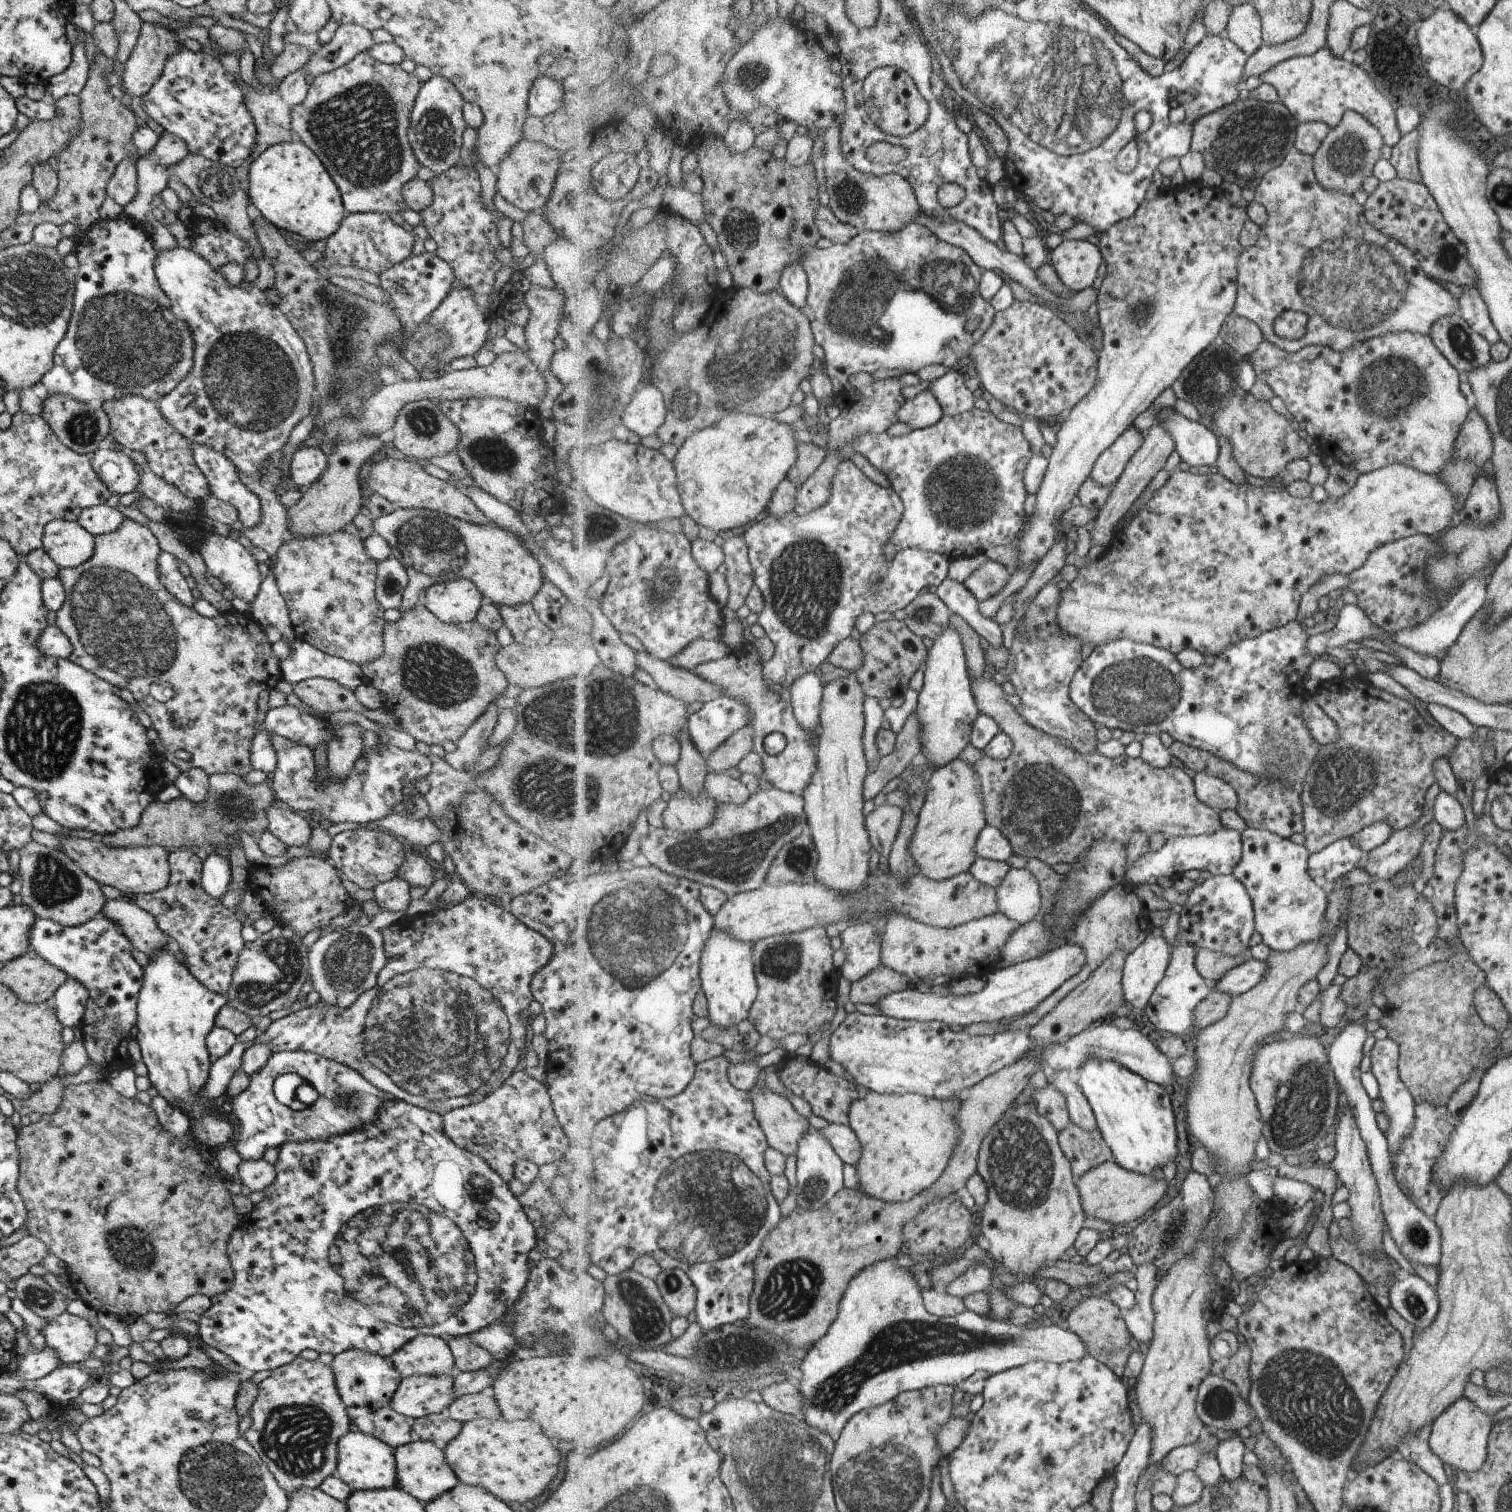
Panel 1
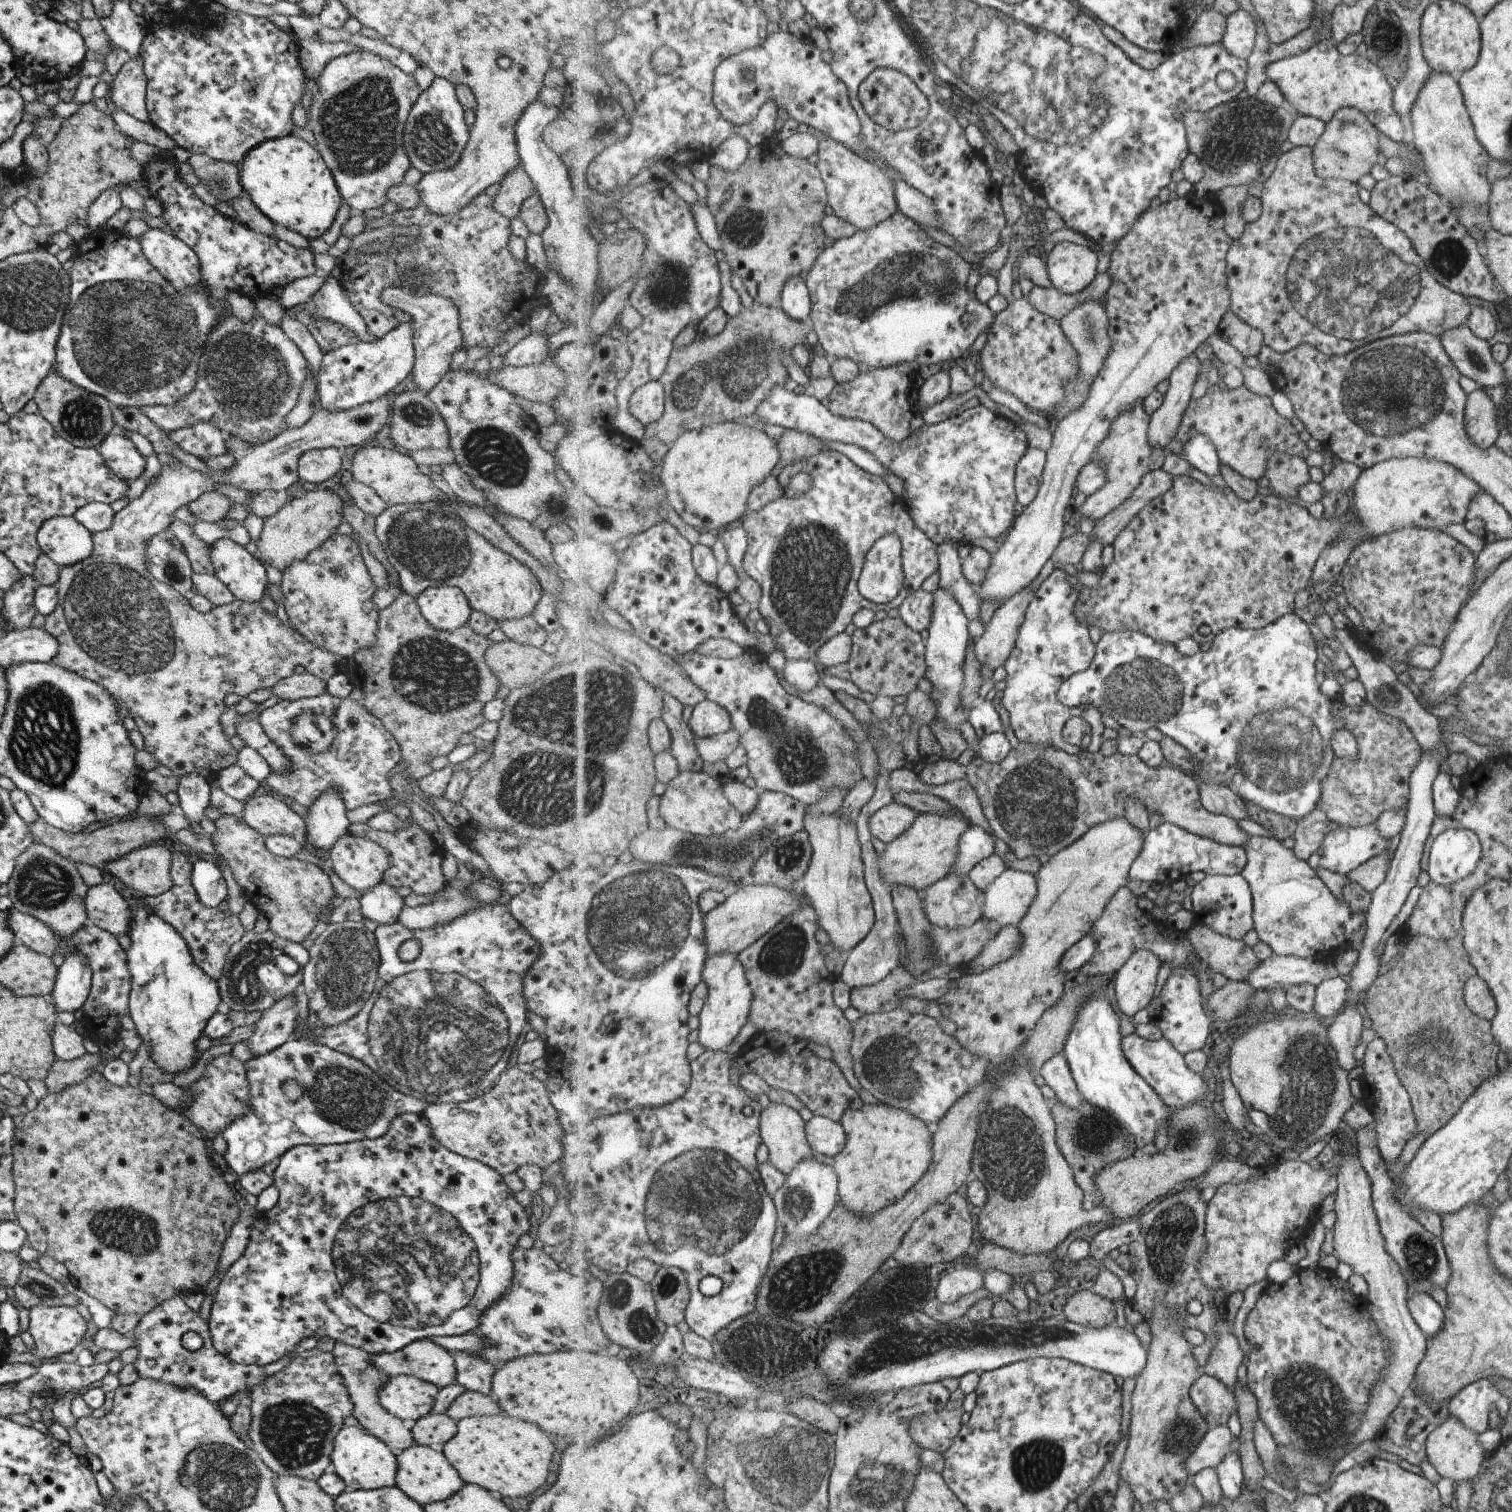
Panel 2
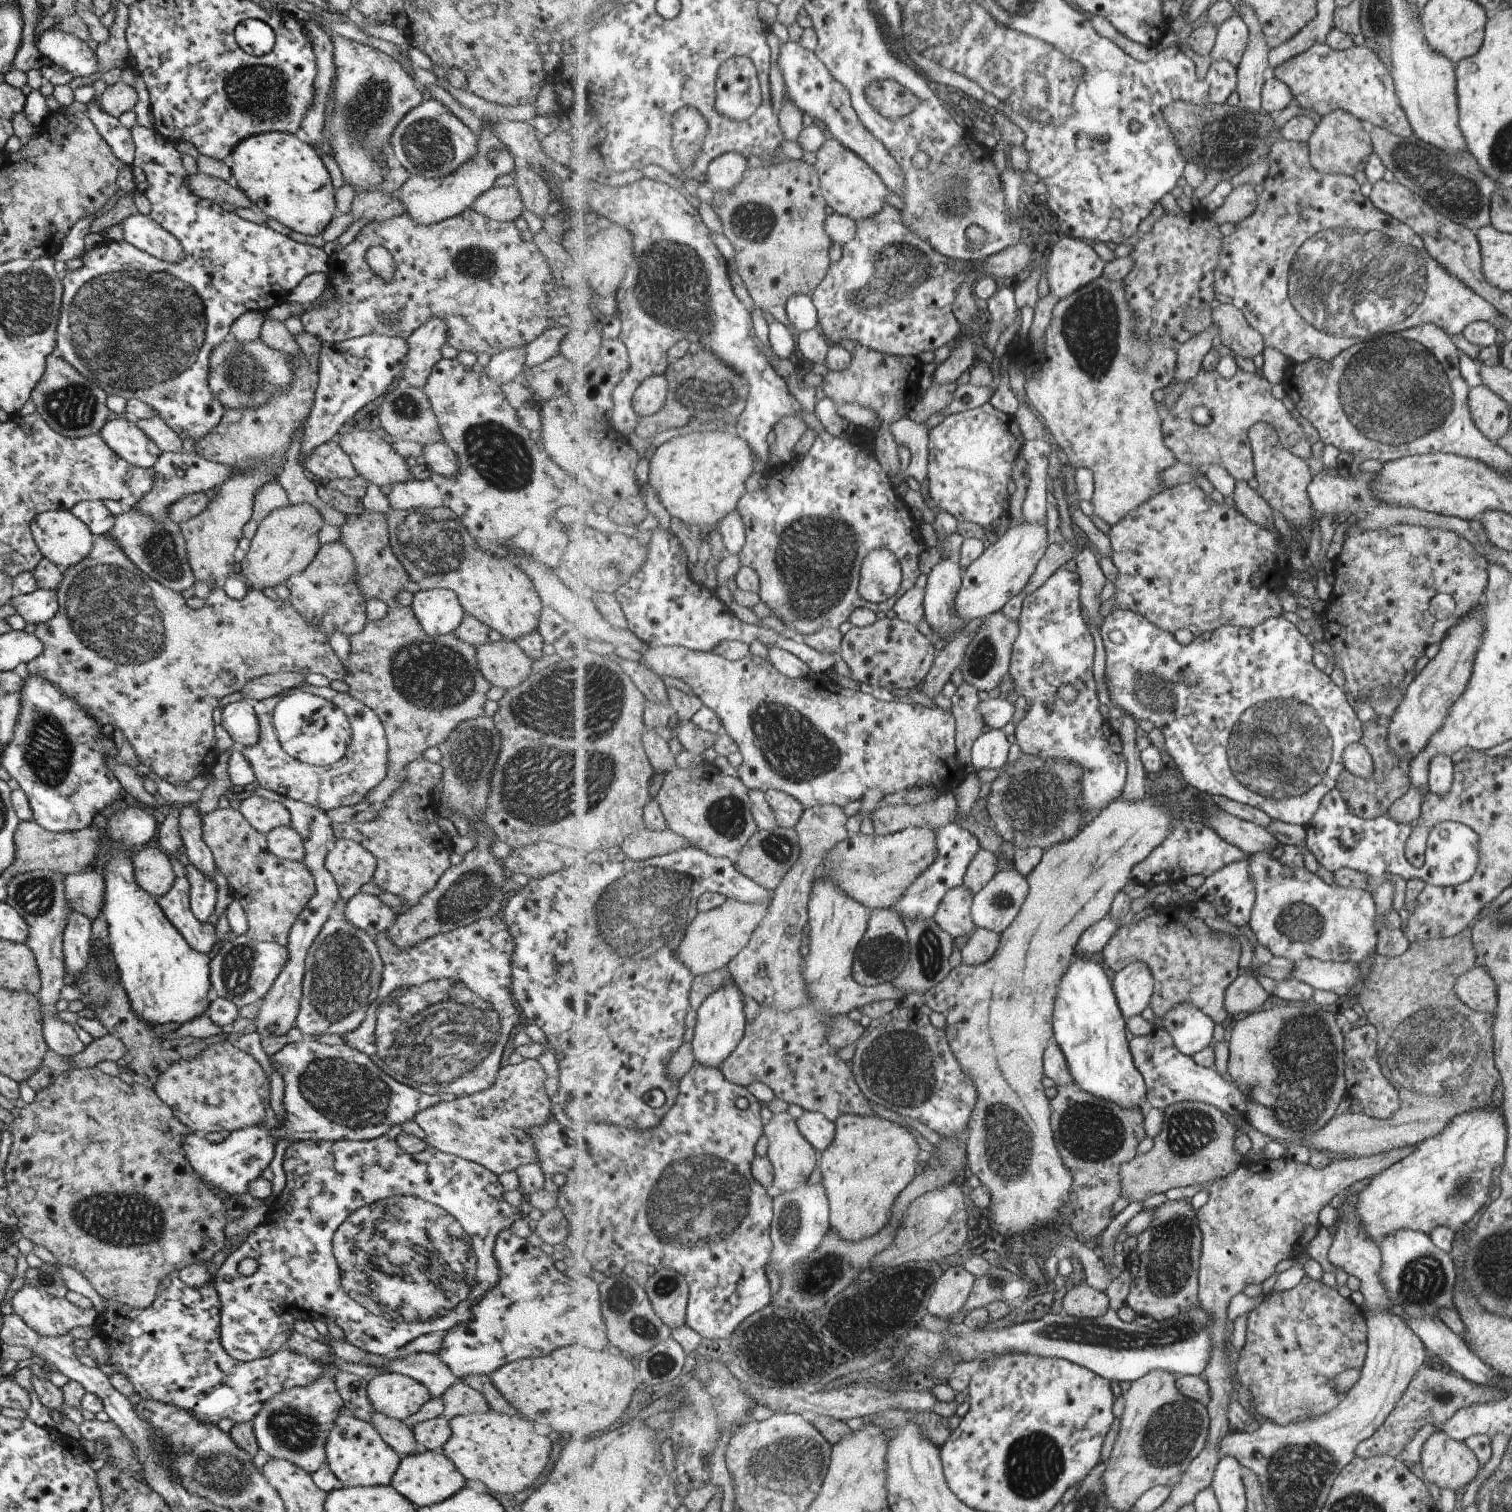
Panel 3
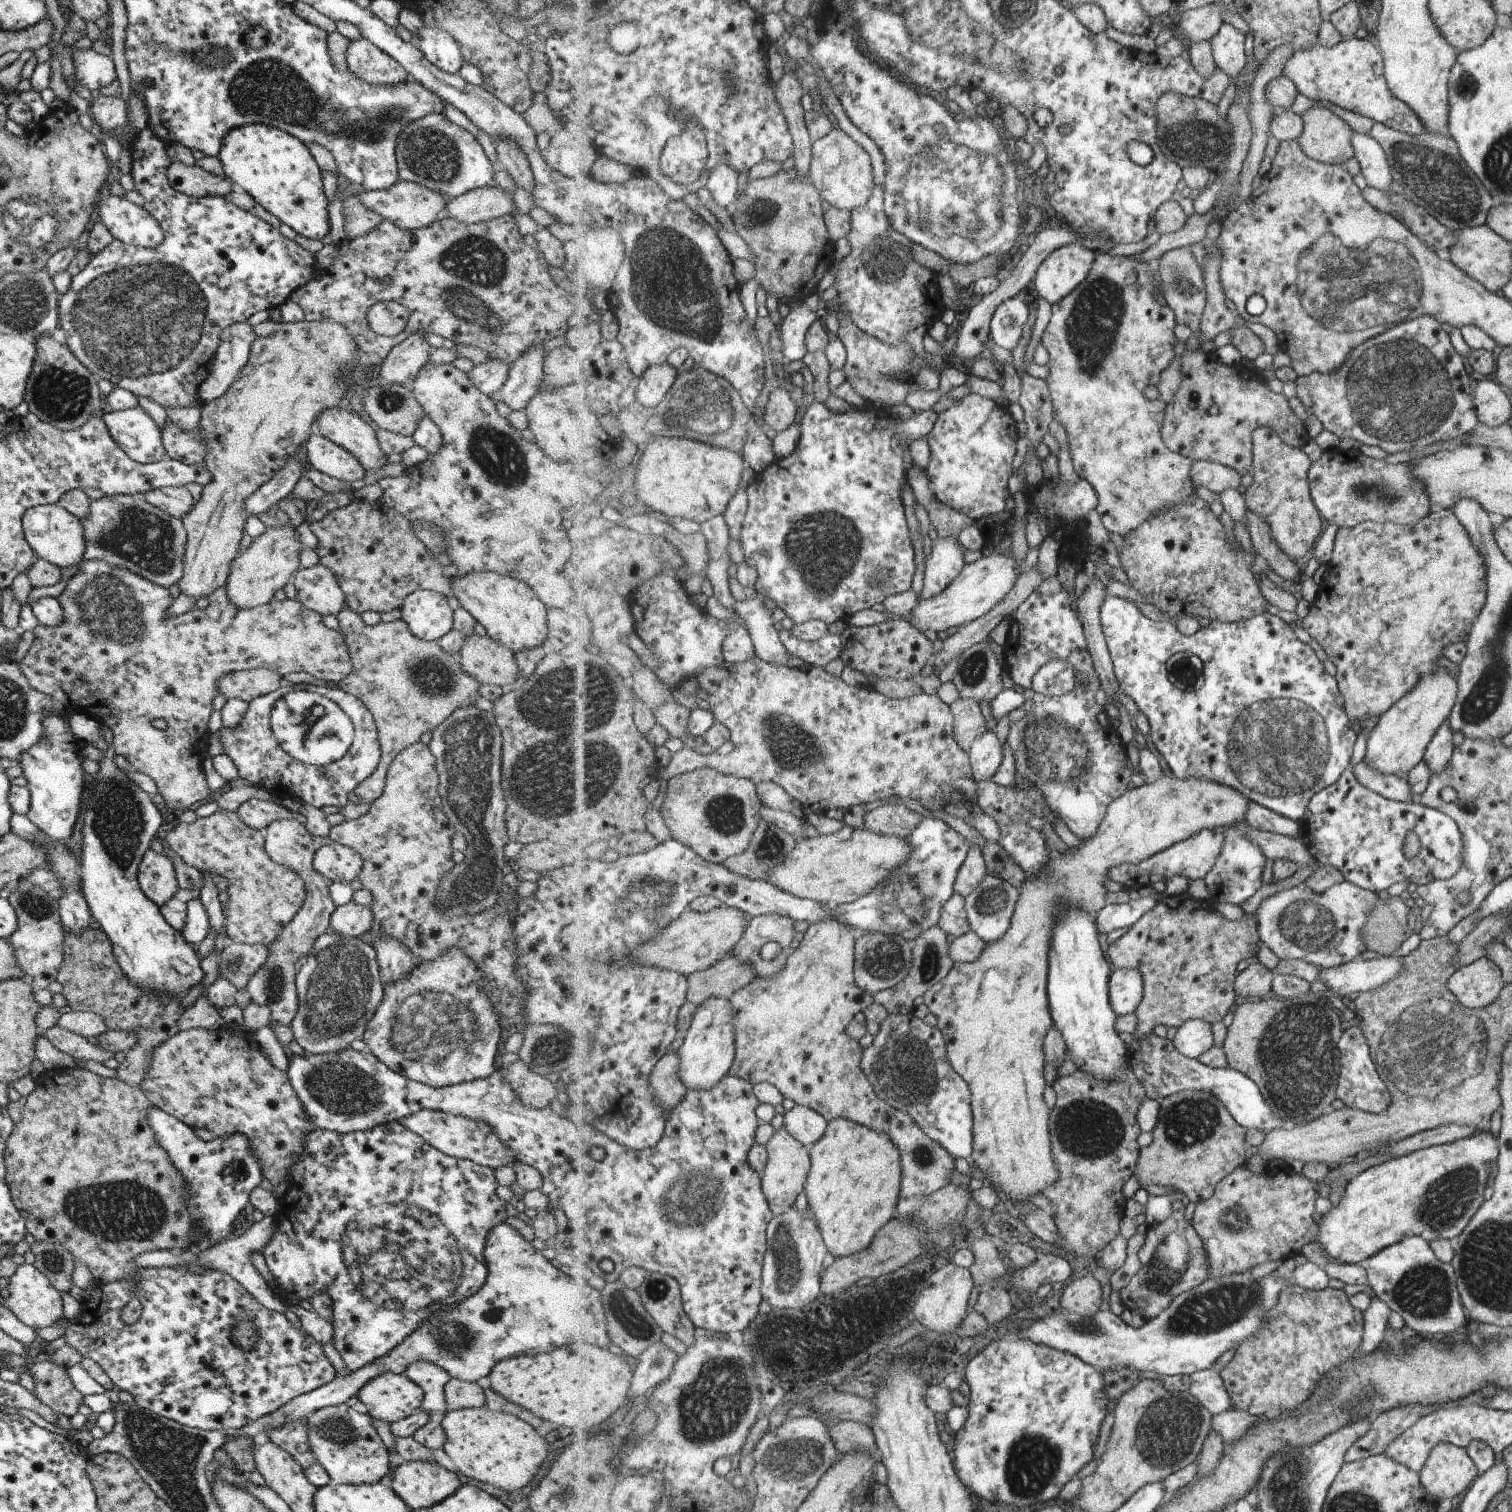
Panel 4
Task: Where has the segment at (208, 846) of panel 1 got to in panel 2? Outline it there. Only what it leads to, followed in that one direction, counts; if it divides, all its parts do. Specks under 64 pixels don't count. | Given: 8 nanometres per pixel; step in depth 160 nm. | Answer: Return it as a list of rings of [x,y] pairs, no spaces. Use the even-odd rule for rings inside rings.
[[[147,789],[145,793],[139,797],[138,807],[136,808],[136,816],[130,820],[111,822],[111,824],[100,827],[90,833],[68,833],[61,829],[56,829],[48,825],[43,820],[37,820],[31,823],[30,831],[32,832],[33,843],[41,843],[53,849],[63,858],[75,862],[84,862],[95,866],[95,868],[103,868],[107,861],[112,861],[133,849],[145,846],[149,842],[155,840],[165,840],[170,838],[171,834],[167,828],[159,821],[159,816],[170,812],[170,804],[164,796],[159,796],[157,792]]]

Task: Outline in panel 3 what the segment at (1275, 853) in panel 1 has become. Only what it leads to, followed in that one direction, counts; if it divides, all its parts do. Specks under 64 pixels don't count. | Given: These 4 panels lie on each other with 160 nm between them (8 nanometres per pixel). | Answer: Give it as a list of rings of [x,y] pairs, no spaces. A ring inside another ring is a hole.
[[[1273,848],[1265,849],[1248,856],[1250,875],[1256,884],[1257,901],[1249,926],[1257,942],[1268,946],[1274,956],[1287,957],[1289,960],[1301,961],[1305,956],[1317,957],[1324,961],[1353,961],[1360,963],[1375,956],[1378,946],[1376,924],[1377,905],[1371,891],[1334,886],[1323,882],[1317,874],[1307,868],[1287,866],[1281,858],[1273,858]]]

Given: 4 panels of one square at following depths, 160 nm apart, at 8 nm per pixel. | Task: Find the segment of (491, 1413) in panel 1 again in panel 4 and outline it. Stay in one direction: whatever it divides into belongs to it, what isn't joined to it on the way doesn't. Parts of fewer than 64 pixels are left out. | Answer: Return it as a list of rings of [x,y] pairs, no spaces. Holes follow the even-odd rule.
[[[450,1377],[443,1387],[443,1392],[446,1411],[470,1409],[485,1404],[483,1389],[475,1382]]]

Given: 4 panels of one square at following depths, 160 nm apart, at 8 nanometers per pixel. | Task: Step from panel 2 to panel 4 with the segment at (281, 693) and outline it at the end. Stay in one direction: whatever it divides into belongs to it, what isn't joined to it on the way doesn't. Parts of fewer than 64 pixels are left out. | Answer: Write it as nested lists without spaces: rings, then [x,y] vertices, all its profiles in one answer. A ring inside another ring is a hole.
[[[249,669],[233,671],[221,677],[217,682],[218,694],[227,699],[241,699],[249,702],[275,690],[279,685],[280,675],[267,669]]]

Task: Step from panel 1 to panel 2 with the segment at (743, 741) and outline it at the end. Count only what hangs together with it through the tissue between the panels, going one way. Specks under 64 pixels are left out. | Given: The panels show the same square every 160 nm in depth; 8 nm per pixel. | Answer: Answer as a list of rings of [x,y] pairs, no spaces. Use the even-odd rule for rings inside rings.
[[[733,728],[726,733],[712,737],[696,738],[699,754],[703,757],[704,762],[711,762],[711,764],[729,758],[729,754],[733,754],[737,750],[737,746],[741,746],[741,744],[740,734]]]

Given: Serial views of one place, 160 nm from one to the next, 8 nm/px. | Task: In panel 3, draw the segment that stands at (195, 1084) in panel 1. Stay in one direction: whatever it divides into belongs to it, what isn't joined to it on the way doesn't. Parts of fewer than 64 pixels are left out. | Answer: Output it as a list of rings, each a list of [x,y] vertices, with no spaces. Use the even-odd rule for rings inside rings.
[[[127,807],[125,810],[117,811],[116,814],[112,814],[107,820],[107,827],[102,828],[102,840],[105,838],[105,842],[103,842],[103,855],[105,853],[111,855],[111,859],[103,866],[103,873],[104,876],[104,895],[103,895],[103,902],[102,907],[100,910],[100,918],[105,920],[107,923],[107,930],[108,930],[108,939],[106,940],[106,944],[111,951],[113,960],[115,961],[116,967],[119,971],[119,978],[120,978],[120,985],[122,989],[125,991],[127,995],[129,1006],[135,1016],[139,1018],[140,1021],[147,1023],[148,1025],[155,1025],[155,1024],[165,1024],[165,1022],[177,1022],[177,1024],[182,1025],[194,1018],[197,1018],[199,1015],[206,1013],[208,1010],[208,1006],[210,1005],[210,1000],[207,997],[207,990],[209,990],[209,956],[213,956],[215,950],[209,955],[202,955],[196,953],[186,942],[185,939],[179,934],[178,930],[175,930],[175,927],[165,918],[161,907],[156,903],[156,899],[152,897],[150,894],[147,894],[144,890],[141,890],[137,883],[134,881],[133,876],[133,867],[131,866],[130,858],[135,854],[136,850],[148,844],[147,842],[151,840],[151,838],[155,837],[155,821],[151,814],[147,814],[145,810],[141,810],[141,808],[131,808]]]

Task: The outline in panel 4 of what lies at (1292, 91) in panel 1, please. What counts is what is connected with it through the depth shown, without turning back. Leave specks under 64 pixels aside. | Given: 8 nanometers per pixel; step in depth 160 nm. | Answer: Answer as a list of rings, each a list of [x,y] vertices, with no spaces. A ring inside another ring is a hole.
[[[1353,37],[1334,47],[1315,44],[1308,49],[1296,50],[1286,62],[1283,74],[1296,82],[1300,94],[1316,102],[1331,102],[1407,135],[1424,131],[1413,109],[1399,100],[1388,85],[1385,58],[1373,38]]]

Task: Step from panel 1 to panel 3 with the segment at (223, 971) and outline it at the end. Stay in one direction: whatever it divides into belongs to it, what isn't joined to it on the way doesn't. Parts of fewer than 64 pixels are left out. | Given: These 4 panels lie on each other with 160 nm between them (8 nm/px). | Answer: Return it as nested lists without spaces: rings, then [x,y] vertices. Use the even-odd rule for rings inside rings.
[[[169,856],[174,872],[174,881],[165,894],[158,896],[156,903],[165,918],[179,931],[185,942],[196,952],[209,955],[217,948],[215,931],[211,923],[199,922],[189,908],[189,883],[184,866],[177,857]]]

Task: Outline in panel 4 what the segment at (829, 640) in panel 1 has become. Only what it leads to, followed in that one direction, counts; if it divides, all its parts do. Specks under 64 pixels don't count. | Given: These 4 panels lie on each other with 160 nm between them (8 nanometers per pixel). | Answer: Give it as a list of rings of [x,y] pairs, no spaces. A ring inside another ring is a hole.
[[[813,402],[803,416],[802,435],[797,450],[790,457],[777,459],[748,486],[748,511],[740,536],[746,562],[758,570],[759,578],[755,588],[757,592],[774,600],[778,608],[793,620],[794,625],[802,625],[814,620],[827,624],[833,624],[839,619],[848,621],[858,611],[873,608],[875,604],[885,604],[890,595],[897,595],[912,589],[917,565],[912,530],[906,515],[906,503],[902,497],[904,484],[907,483],[904,450],[908,449],[911,442],[929,436],[939,418],[939,414],[933,410],[914,412],[912,417],[897,424],[883,410],[874,408],[868,403],[863,406],[853,406],[848,411],[839,413],[829,410],[824,403]]]

